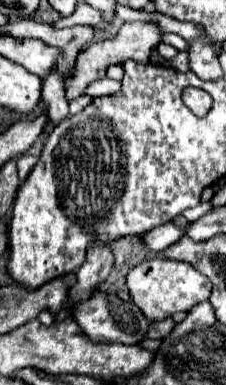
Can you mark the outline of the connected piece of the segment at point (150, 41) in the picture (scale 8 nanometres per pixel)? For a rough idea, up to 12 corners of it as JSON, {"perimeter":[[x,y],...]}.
{"perimeter":[[125,23],[91,43],[63,77],[65,99],[85,95],[111,63],[147,61],[161,41],[153,23]]}

